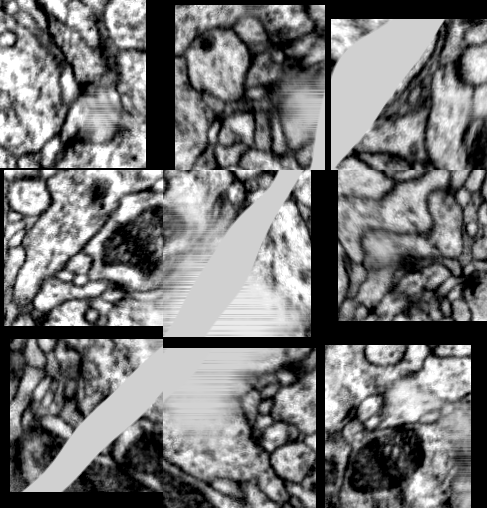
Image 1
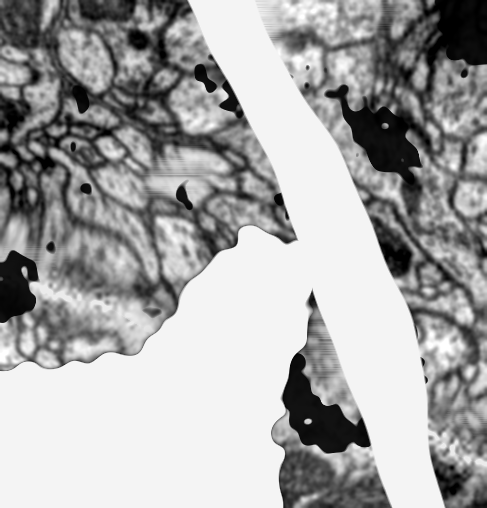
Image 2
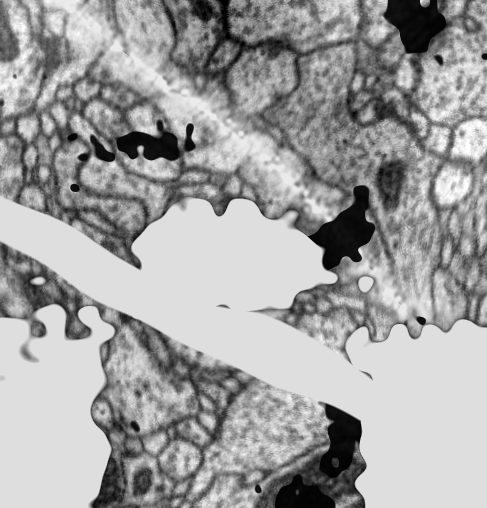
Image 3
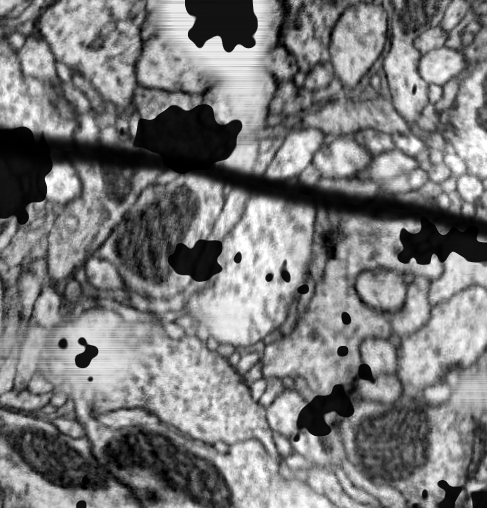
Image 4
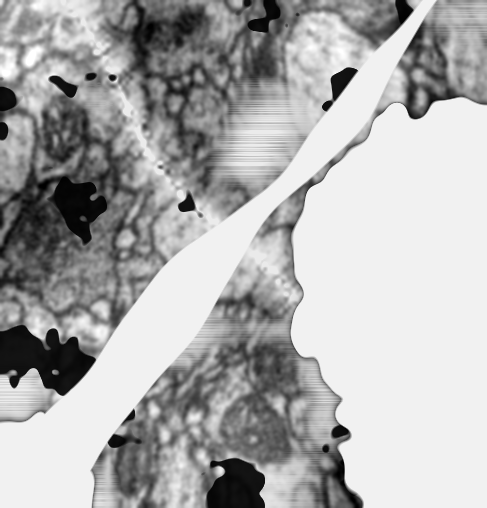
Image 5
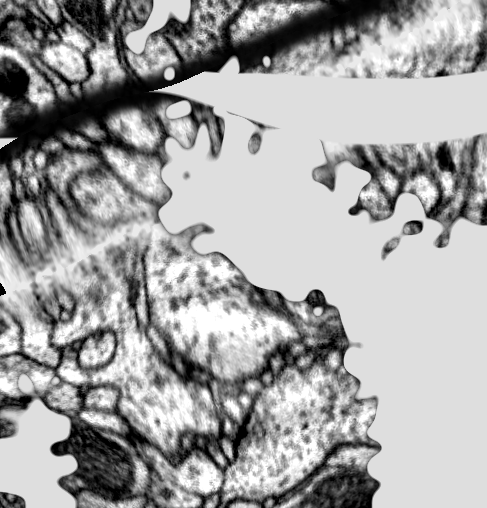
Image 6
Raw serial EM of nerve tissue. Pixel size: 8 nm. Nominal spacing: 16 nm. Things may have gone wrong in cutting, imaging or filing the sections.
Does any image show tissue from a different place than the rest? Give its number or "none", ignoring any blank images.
5

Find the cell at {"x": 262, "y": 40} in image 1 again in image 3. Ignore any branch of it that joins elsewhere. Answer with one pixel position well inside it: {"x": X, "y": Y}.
{"x": 226, "y": 52}

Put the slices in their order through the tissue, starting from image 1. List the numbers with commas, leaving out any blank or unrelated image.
1, 2, 3, 4, 6

